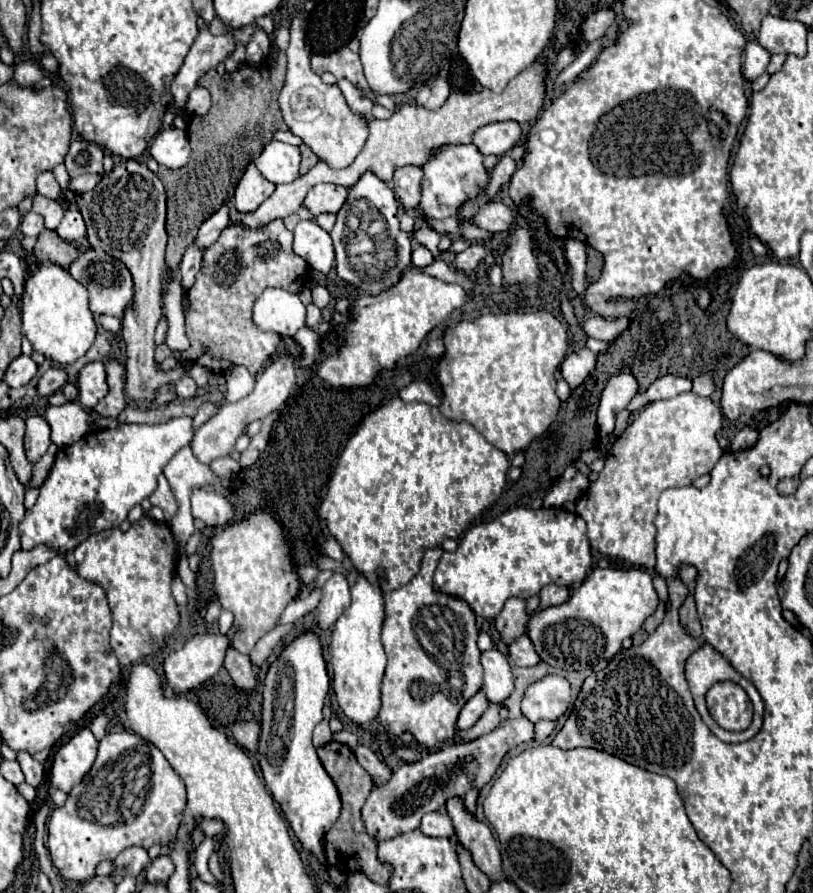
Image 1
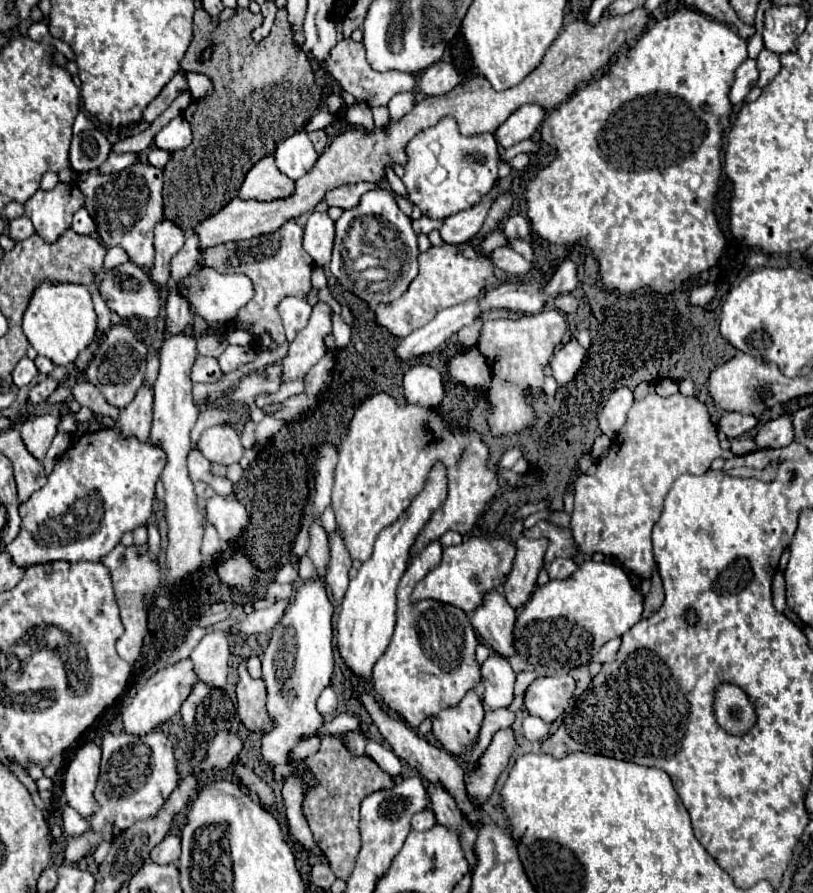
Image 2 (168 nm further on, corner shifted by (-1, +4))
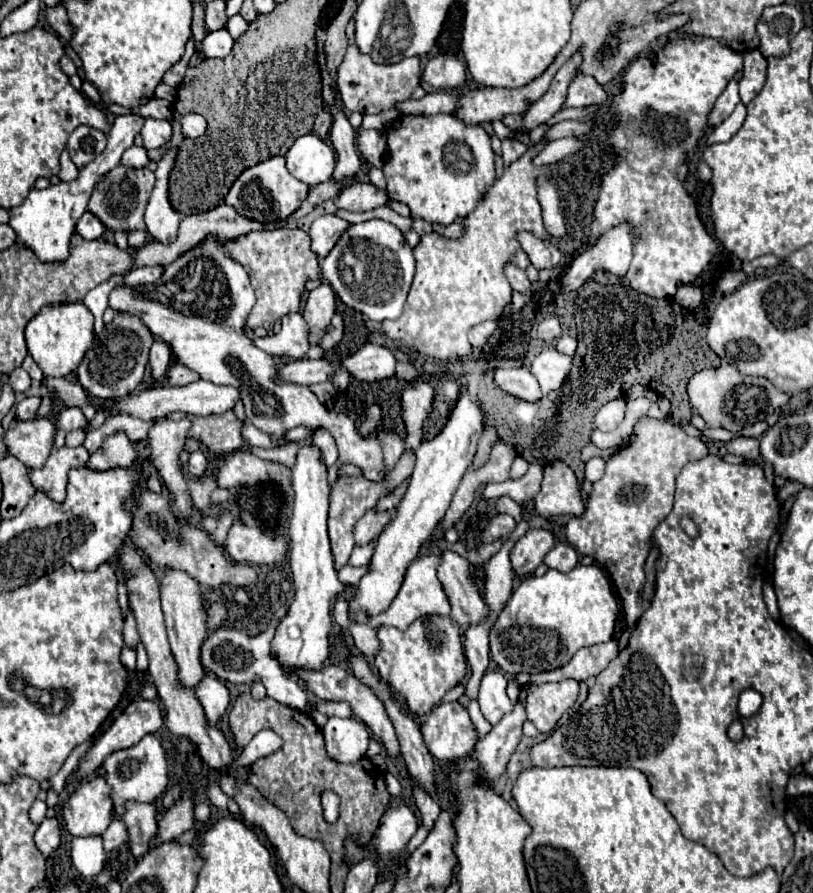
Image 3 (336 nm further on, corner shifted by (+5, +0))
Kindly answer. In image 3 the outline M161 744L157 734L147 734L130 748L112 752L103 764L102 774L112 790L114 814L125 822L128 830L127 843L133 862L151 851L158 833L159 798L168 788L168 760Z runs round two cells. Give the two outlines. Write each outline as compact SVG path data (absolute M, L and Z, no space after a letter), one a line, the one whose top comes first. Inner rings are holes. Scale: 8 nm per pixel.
M147 734L137 744L130 746L130 748L112 752L104 761L102 774L112 790L114 814L116 814L116 817L121 817L125 813L124 804L126 801L159 804L159 798L164 796L164 792L168 788L168 760L166 750L163 749L161 744L157 734Z
M126 801L125 813L121 820L128 830L130 858L133 862L143 859L153 847L153 839L158 833L159 806L156 803Z

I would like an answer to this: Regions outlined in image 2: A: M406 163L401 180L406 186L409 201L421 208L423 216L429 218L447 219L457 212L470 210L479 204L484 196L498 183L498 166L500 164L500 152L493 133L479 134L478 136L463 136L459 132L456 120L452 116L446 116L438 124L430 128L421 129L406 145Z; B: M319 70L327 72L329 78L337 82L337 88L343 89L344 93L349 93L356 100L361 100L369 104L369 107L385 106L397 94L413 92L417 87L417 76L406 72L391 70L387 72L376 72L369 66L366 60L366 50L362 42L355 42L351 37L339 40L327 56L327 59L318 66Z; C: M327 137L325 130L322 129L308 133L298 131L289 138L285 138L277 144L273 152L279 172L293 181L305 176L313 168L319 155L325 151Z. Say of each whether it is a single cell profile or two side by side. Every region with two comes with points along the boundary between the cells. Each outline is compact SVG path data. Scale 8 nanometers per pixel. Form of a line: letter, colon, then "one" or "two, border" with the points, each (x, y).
A: one
B: one
C: two, border (308, 133), (307, 137), (318, 155)

